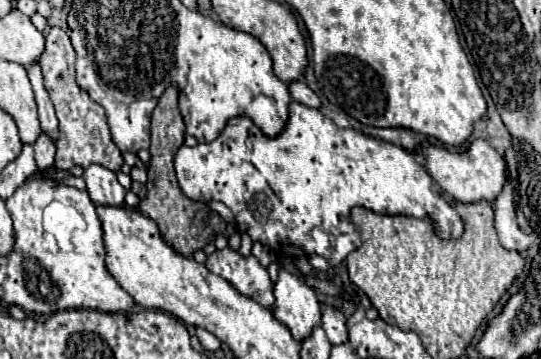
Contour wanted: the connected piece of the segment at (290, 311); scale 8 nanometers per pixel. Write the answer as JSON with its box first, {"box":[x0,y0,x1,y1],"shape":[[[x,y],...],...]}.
{"box":[272,269,320,339],"shape":[[[284,269],[274,283],[274,301],[272,315],[290,329],[294,339],[306,339],[320,325],[320,305],[314,289]]]}

